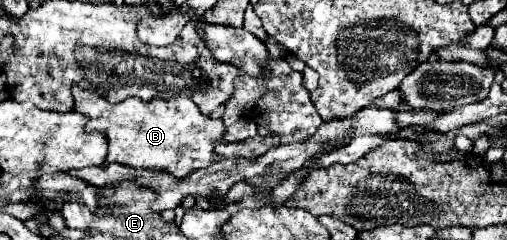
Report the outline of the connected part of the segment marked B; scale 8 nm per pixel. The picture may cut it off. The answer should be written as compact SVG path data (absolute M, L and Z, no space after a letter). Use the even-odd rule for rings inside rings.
M73 86L75 110L89 116L87 130L103 130L109 138L109 154L105 164L119 162L133 168L161 168L177 178L189 176L197 168L209 168L219 160L215 146L223 144L225 124L199 112L197 104L185 96L173 96L169 100L153 98L151 102L139 98L127 98L119 104L111 104L93 90Z

